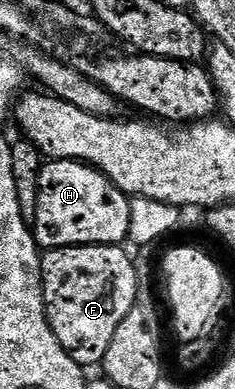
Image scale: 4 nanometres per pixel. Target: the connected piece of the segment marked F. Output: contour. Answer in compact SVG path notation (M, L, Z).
M123 245L119 246L61 246L58 250L47 251L40 259L40 275L44 281L44 311L48 313L48 323L58 336L58 344L66 348L66 352L79 366L99 367L106 356L106 348L110 348L110 340L114 340L114 332L118 332L118 324L126 320L126 316L137 305L136 298L136 266L128 259Z

